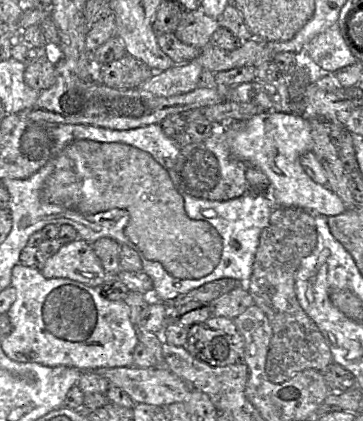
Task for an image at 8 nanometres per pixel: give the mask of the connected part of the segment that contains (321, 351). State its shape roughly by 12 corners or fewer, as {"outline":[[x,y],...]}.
{"outline":[[277,207],[245,284],[272,328],[276,383],[333,363],[301,308],[296,272],[317,245],[314,215]]}

